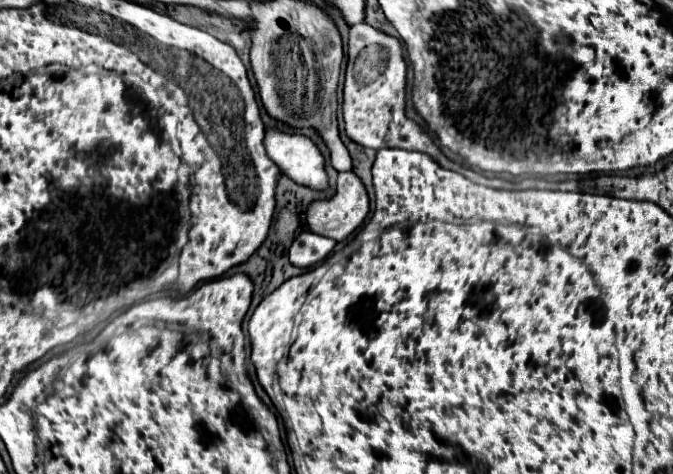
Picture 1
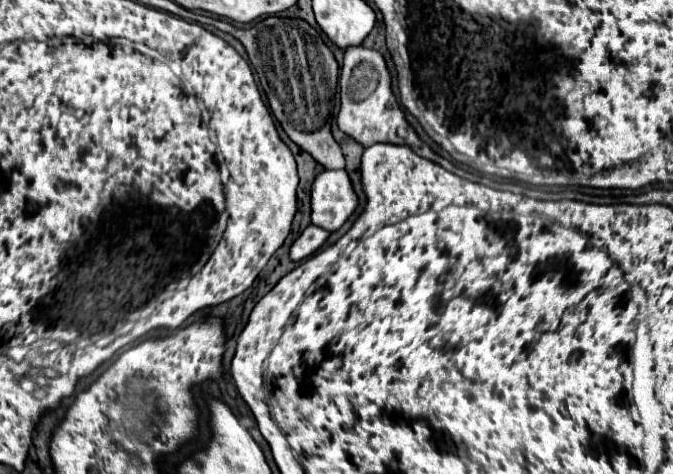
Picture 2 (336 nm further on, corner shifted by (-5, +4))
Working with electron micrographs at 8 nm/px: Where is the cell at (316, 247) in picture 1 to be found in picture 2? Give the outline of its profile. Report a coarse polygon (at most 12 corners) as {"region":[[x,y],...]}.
{"region":[[309,225],[291,245],[291,261],[323,247],[329,231]]}

